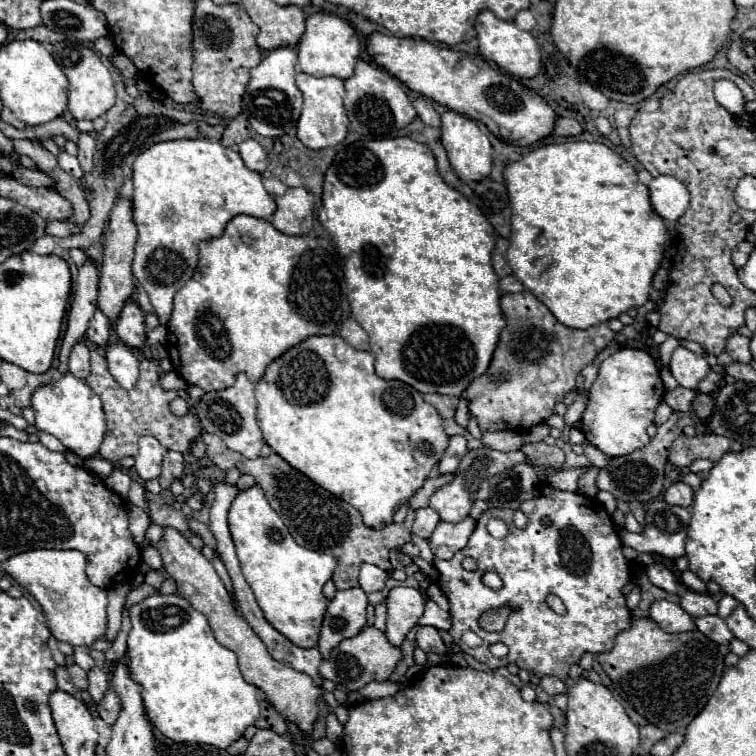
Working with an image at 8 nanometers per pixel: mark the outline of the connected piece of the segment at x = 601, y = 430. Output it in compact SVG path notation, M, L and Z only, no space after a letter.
M622 348L600 364L580 420L580 430L592 446L610 458L632 454L648 444L646 428L654 422L654 410L662 402L662 396L664 384L652 356L644 350Z

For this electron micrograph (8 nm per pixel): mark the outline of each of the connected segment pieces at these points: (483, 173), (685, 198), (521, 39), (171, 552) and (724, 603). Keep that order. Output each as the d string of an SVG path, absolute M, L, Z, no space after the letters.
M446 110L442 114L442 144L446 148L446 154L448 154L448 160L456 172L456 176L462 180L462 182L478 182L482 178L486 178L490 174L490 168L492 168L492 146L490 146L490 140L488 136L478 128L478 122L466 118L466 116L460 116L458 112L452 112L452 110Z
M658 176L650 182L652 208L668 222L676 222L690 204L688 188L674 176Z
M484 10L478 14L474 28L478 32L478 48L480 48L480 54L484 56L484 60L494 62L508 74L514 74L520 78L534 78L538 74L542 56L540 56L538 42L534 40L534 36L530 32L520 30L514 22L504 22L500 18L496 18L490 10Z
M164 526L164 536L160 538L160 542L156 544L162 562L164 562L164 570L174 578L176 582L176 592L180 596L184 596L198 612L202 612L206 616L206 620L212 626L214 638L226 646L228 650L232 650L238 656L238 666L240 672L244 676L246 682L258 686L266 696L268 702L288 720L296 722L296 726L304 732L310 734L312 732L312 722L318 716L318 696L322 696L322 686L314 684L314 680L308 674L296 672L290 666L284 666L280 662L276 662L264 642L258 638L258 634L248 626L248 622L242 618L240 612L236 612L236 608L232 606L232 600L220 580L220 576L216 574L216 570L212 568L212 564L204 558L204 554L196 548L190 546L188 538L178 532L176 528Z
M724 594L724 596L720 598L720 602L718 602L718 614L720 614L722 618L726 618L726 616L736 608L736 604L738 604L738 602L736 602L732 596L726 596L726 594Z

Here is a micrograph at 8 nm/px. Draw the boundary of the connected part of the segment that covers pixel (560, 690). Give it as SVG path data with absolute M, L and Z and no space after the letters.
M544 676L540 680L540 686L544 688L544 692L548 696L556 696L556 694L564 694L566 692L566 684L560 678L556 678L556 676Z

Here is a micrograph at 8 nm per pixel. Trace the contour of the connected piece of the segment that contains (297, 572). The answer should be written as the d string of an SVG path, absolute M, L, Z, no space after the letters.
M260 486L238 492L228 512L228 524L242 574L266 620L296 646L314 648L328 606L328 600L322 596L322 586L330 580L336 560L330 554L298 546L280 516L270 508Z

